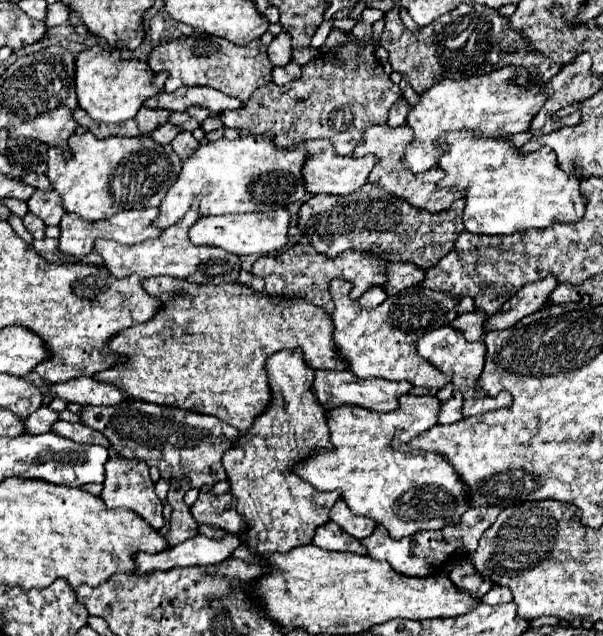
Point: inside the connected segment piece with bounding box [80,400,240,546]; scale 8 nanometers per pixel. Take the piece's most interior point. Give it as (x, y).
(187, 448)

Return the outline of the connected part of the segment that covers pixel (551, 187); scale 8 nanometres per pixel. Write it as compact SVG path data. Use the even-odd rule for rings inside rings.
M464 130L464 132L450 132L443 134L438 139L438 143L442 143L445 146L446 152L442 154L438 166L442 170L446 170L446 178L438 184L438 186L458 186L458 188L464 188L466 190L466 210L464 210L464 224L466 224L466 232L470 234L486 234L486 236L498 236L498 234L514 234L514 232L522 232L526 228L546 228L554 222L578 222L582 216L584 216L584 210L586 210L586 198L582 196L580 192L580 180L582 176L578 172L574 174L568 174L564 172L560 166L558 166L558 158L556 154L548 148L548 146L542 146L538 148L536 152L522 152L518 146L510 144L506 136L486 136L486 134L480 134L480 132L472 132L472 130Z

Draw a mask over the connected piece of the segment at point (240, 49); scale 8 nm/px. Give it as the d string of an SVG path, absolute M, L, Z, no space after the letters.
M198 30L192 36L184 36L156 46L150 54L148 64L156 72L168 72L166 92L174 92L180 86L210 86L242 102L246 102L258 86L270 82L272 68L274 68L268 56L260 52L258 40L254 40L250 46L238 46L228 42L226 38L210 36Z

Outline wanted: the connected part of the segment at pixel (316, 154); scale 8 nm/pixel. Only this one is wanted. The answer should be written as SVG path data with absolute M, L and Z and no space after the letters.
M308 140L304 142L304 148L310 152L310 160L306 160L304 168L304 180L306 180L306 192L308 194L352 194L354 190L362 188L368 182L368 174L372 172L376 164L376 156L368 154L362 158L354 156L338 156L330 140Z

